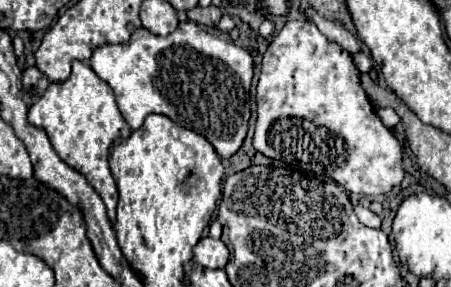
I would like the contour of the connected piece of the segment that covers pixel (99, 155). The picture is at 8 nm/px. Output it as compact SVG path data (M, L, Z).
M80 60L72 62L72 74L64 82L52 82L44 96L30 106L28 110L28 120L30 124L42 128L56 154L74 170L86 176L86 180L92 184L92 188L100 194L100 198L106 204L108 218L114 224L116 220L116 204L118 204L118 190L116 182L110 174L108 168L108 150L114 138L118 136L128 136L132 128L126 124L122 118L116 102L114 102L114 92L112 88L100 80L94 70Z

